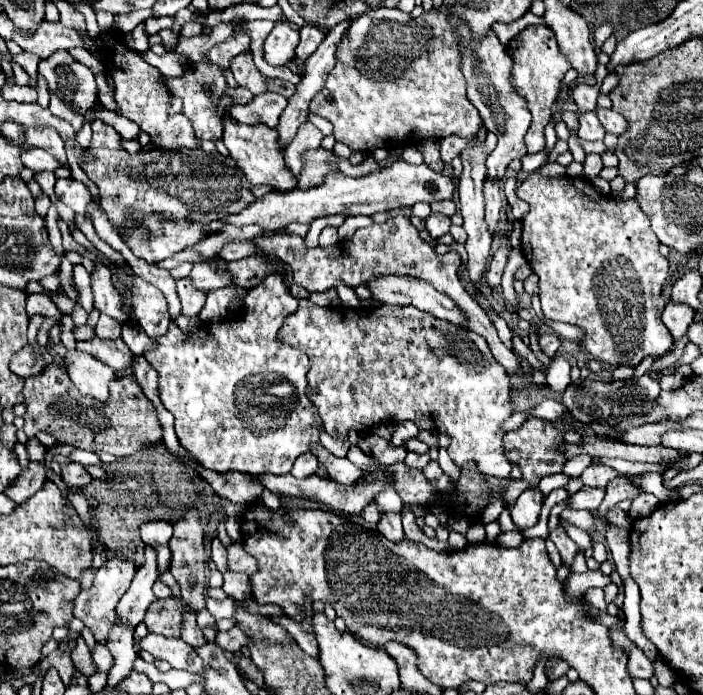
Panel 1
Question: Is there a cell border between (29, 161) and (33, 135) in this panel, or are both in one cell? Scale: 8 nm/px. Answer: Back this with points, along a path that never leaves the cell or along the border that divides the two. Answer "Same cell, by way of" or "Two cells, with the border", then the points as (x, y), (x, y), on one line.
Two cells, with the border (22, 147), (46, 150), (47, 153), (50, 153), (56, 160), (64, 164)

